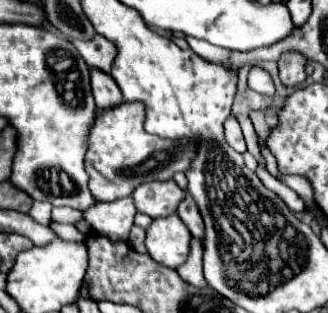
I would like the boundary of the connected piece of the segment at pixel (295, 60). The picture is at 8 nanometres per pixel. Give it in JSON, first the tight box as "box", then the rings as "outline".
{"box":[278,52,306,86],"outline":[[[288,52],[282,54],[278,60],[280,68],[280,80],[284,86],[298,86],[300,82],[306,80],[306,56],[298,52]]]}

